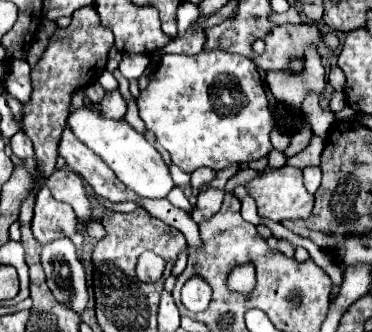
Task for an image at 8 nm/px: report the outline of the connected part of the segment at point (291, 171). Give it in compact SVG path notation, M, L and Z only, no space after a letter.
M284 166L284 168L266 168L258 178L254 178L252 182L245 185L248 194L256 200L258 204L258 214L270 220L286 220L286 218L302 218L306 220L308 216L312 216L312 208L314 208L314 196L304 188L302 184L302 170L300 168L292 168L292 166Z

